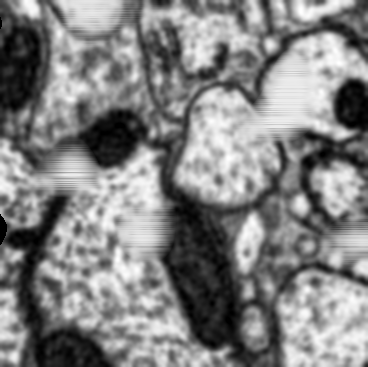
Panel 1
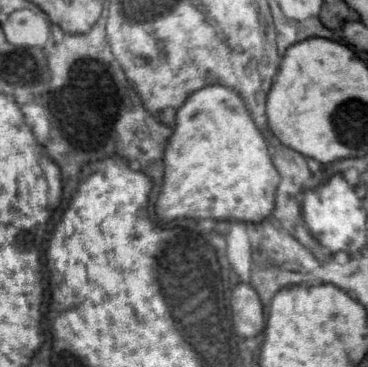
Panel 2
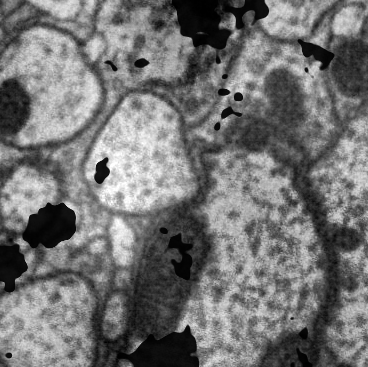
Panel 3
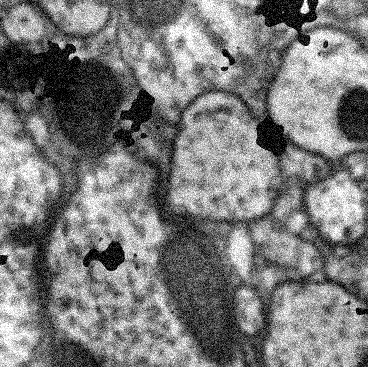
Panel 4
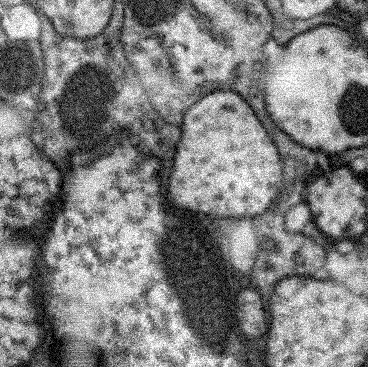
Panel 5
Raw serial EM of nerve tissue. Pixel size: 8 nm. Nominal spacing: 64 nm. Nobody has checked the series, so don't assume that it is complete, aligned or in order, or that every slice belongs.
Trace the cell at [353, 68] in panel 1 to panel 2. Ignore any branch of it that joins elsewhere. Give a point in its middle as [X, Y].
[322, 102]

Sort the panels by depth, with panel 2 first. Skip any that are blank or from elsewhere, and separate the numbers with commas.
2, 4, 5, 3, 1

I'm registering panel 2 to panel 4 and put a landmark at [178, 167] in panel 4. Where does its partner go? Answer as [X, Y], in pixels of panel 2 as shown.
[175, 169]

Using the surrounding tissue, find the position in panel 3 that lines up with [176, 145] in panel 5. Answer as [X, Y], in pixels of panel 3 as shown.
[191, 145]

